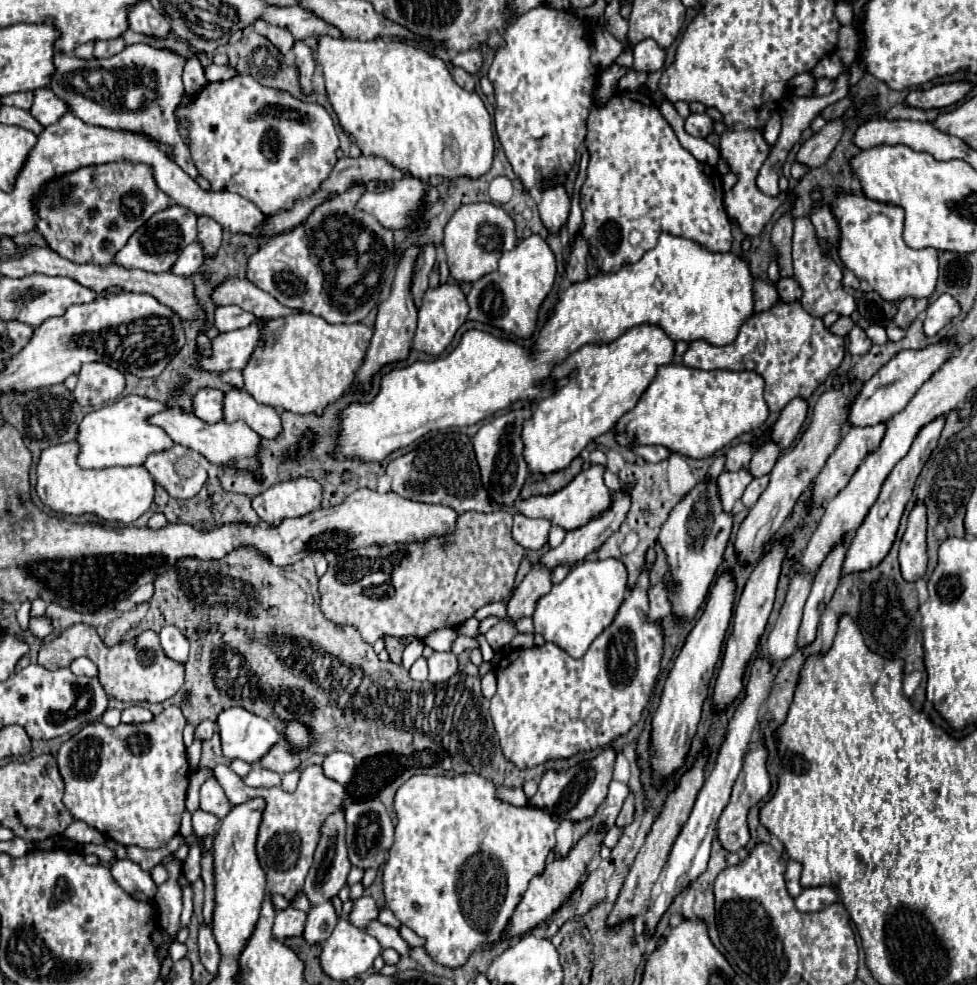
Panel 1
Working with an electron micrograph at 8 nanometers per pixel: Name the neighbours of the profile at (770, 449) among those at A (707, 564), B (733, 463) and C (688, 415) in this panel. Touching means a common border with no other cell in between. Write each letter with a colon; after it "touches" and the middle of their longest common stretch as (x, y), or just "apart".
A: apart
B: touches (751, 459)
C: apart

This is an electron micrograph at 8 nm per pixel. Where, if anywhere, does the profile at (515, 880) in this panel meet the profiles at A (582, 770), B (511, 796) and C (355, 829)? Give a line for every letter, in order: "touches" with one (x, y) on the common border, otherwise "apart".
A: touches (547, 808)
B: touches (507, 801)
C: touches (390, 846)

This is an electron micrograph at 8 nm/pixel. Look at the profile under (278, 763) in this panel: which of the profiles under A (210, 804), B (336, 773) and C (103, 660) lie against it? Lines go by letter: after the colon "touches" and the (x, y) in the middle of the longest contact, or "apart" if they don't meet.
A: apart
B: apart
C: apart

